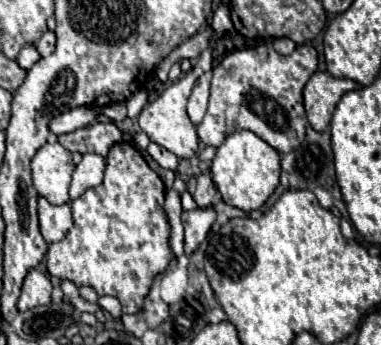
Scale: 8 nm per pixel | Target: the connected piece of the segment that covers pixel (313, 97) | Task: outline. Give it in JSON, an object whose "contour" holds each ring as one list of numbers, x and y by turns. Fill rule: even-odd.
{"contour":[[314,72,304,88,304,106,310,126,316,132,324,132,330,126,334,108,338,100,350,92,356,90,360,84,348,78,334,78,328,72]]}

